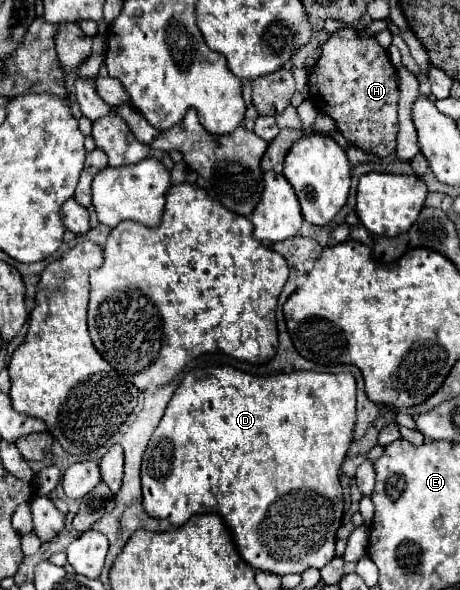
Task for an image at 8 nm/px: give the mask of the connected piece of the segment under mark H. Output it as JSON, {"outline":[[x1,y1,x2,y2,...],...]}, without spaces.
{"outline":[[340,28,324,44,322,56,308,76,310,102,320,114,328,114,338,132,358,148,380,158,396,150,398,136,398,76,388,52,374,36,358,38,356,30]]}

